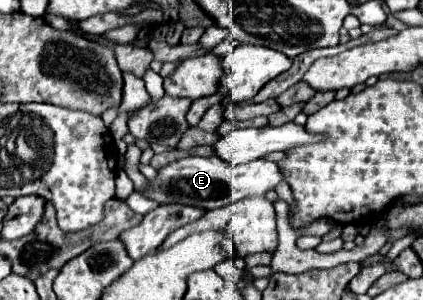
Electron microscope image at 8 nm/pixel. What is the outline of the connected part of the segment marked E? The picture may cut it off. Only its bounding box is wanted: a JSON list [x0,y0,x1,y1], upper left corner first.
[144,156,286,210]

